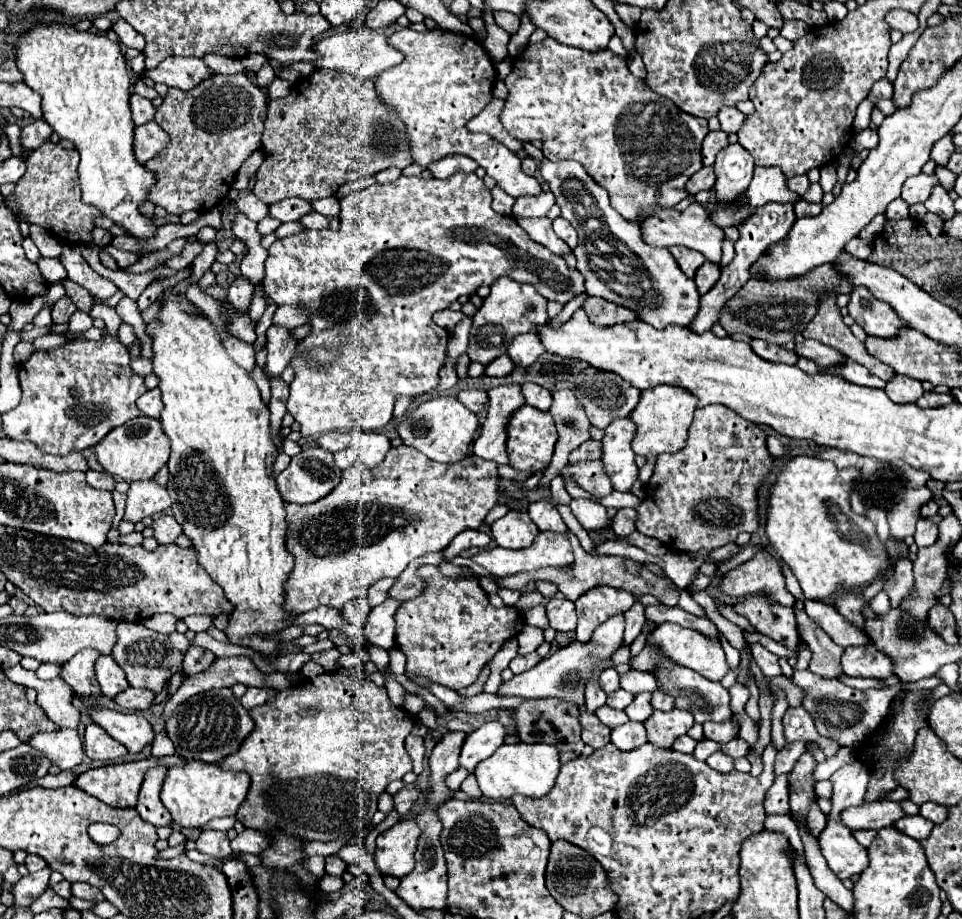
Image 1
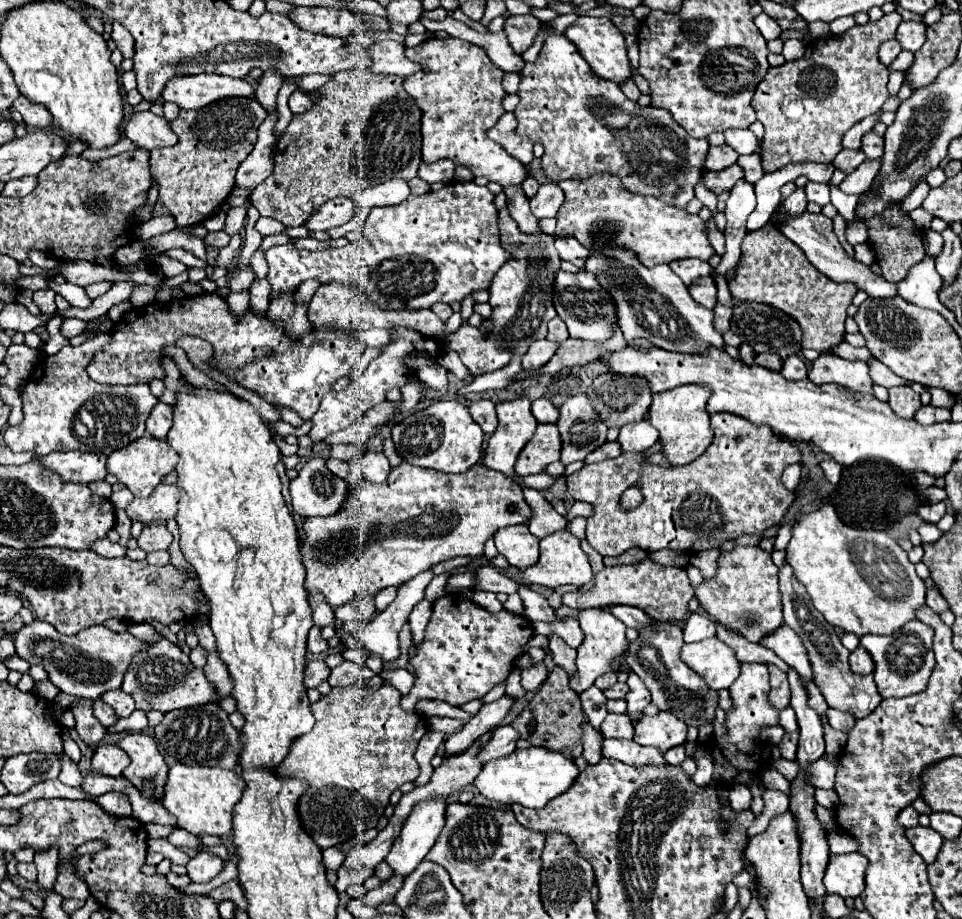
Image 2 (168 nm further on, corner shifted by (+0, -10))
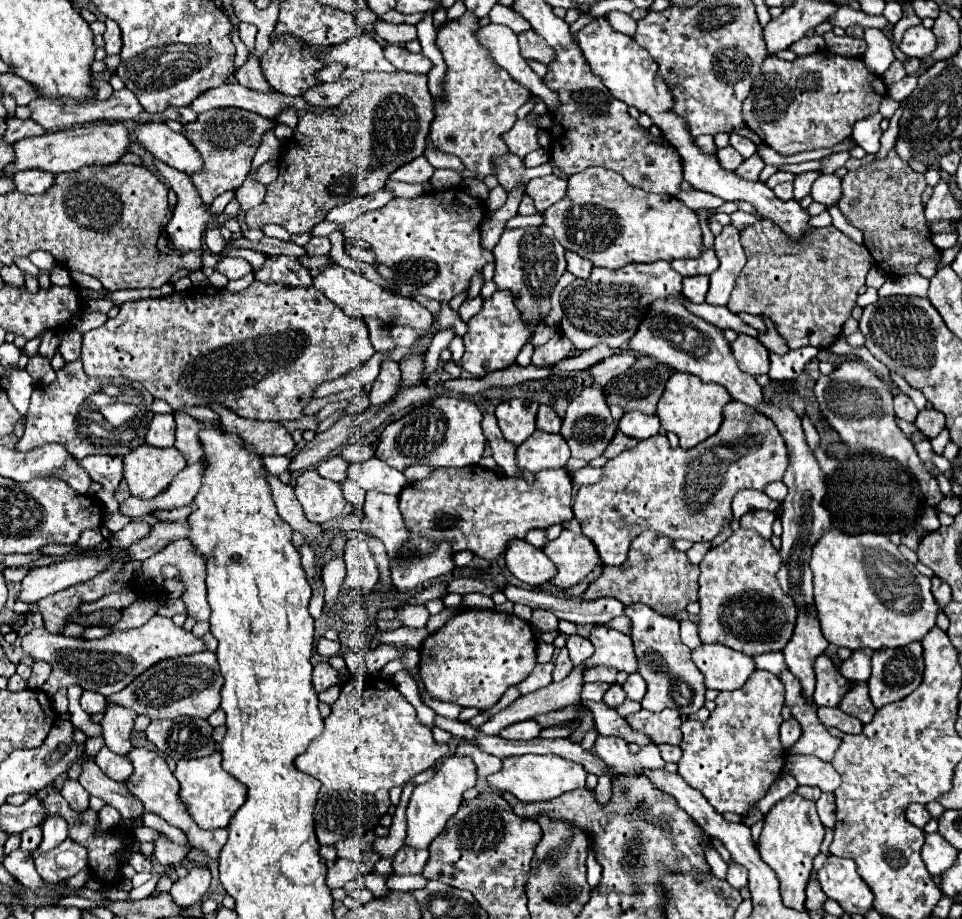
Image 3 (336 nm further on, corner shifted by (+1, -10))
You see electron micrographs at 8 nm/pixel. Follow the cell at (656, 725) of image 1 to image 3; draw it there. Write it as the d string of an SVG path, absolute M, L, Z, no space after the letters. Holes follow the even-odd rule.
M639 710L635 714L627 716L627 722L635 728L651 736L655 744L673 744L677 746L681 742L681 718L675 710L661 710L661 712L649 712Z

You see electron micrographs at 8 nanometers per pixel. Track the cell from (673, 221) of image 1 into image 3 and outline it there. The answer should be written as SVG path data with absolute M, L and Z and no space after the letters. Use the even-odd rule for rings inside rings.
M587 168L569 178L569 188L559 204L547 208L545 226L555 230L557 242L601 268L619 268L631 262L657 262L697 258L703 238L697 214L681 200L649 194L629 186L623 176L607 168Z

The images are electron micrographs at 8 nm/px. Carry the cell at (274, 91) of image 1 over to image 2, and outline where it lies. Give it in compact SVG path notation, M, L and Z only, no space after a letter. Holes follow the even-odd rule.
M302 90L292 92L292 94L290 94L290 98L288 98L288 106L290 106L290 110L292 110L294 114L308 110L308 108L312 106L310 94L308 94L308 92L302 92Z

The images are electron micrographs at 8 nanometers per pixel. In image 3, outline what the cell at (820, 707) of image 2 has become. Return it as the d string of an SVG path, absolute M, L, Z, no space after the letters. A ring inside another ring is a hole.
M819 708L819 718L825 726L833 726L845 734L859 734L863 730L863 722L841 712L839 708Z

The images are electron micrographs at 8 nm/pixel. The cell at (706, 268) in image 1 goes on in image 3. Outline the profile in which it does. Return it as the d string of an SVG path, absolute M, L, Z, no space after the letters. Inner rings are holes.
M691 276L683 278L683 294L691 302L705 302L705 294L709 290L709 276Z

